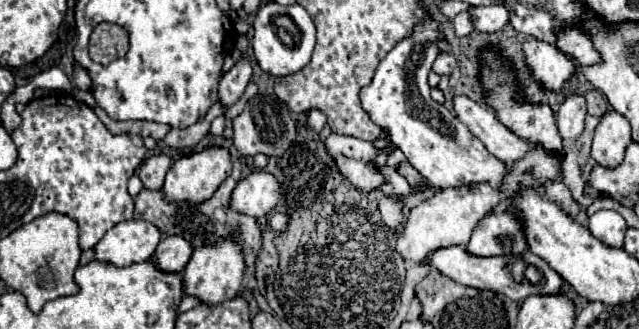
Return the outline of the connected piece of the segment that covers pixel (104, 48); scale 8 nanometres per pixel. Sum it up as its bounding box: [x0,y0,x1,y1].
[88,24,128,64]

